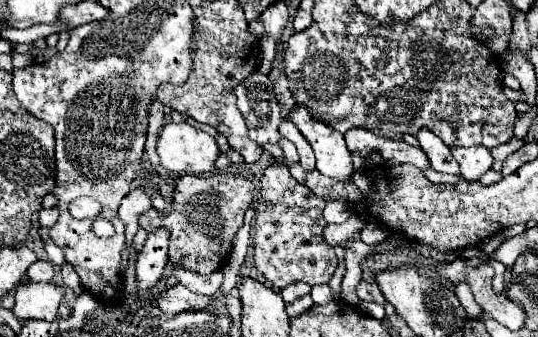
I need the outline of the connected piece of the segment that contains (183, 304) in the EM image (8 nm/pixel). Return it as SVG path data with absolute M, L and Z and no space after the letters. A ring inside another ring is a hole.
M174 284L172 288L168 288L168 292L160 292L156 304L166 314L180 314L180 312L188 312L188 310L206 308L210 304L210 296L202 296L202 294L190 292L182 284Z

